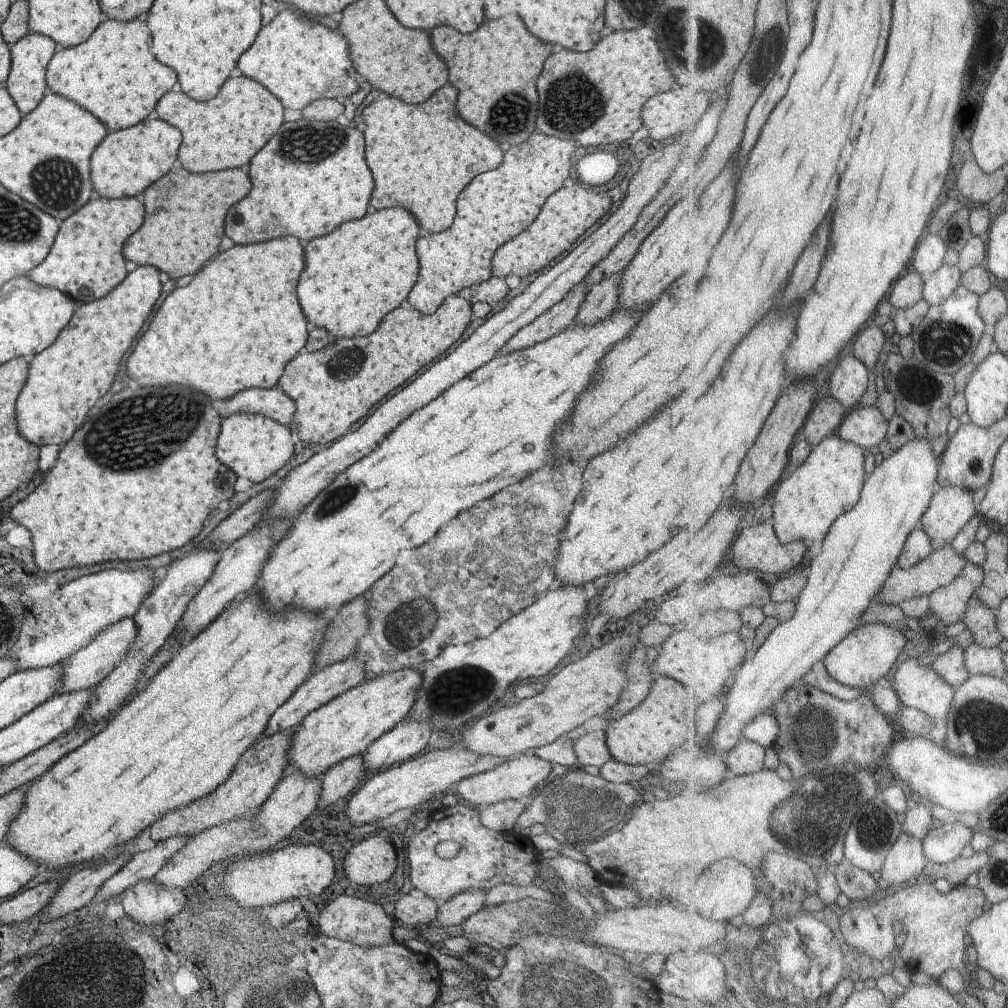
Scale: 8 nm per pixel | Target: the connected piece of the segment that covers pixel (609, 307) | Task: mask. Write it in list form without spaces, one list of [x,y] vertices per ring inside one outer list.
[[[615,273],[594,284],[584,296],[575,314],[575,325],[593,326],[609,318],[618,304],[618,282],[621,274]]]

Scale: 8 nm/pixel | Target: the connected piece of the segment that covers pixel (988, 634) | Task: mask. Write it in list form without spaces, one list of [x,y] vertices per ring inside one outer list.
[[[975,596],[971,599],[968,615],[964,620],[966,628],[976,634],[976,642],[986,647],[996,647],[1005,640],[998,625],[996,609]]]

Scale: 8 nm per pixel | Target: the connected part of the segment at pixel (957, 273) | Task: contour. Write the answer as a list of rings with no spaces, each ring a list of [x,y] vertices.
[[[945,265],[926,281],[924,298],[932,305],[942,305],[961,286],[964,272],[959,265]]]

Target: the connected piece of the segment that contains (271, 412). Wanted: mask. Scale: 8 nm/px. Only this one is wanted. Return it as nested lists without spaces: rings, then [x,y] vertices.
[[[250,388],[231,395],[229,398],[210,402],[220,418],[220,422],[232,414],[260,414],[274,420],[277,424],[287,427],[292,421],[294,402],[279,388]]]

